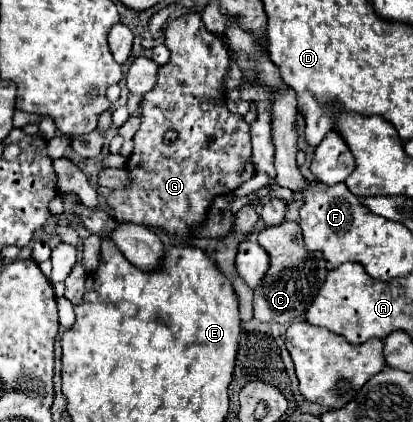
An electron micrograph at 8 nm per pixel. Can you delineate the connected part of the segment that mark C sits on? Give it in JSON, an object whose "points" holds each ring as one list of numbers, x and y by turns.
{"points":[[282,222,278,226,264,228,256,234,256,242,268,252,270,268,264,274,260,286,254,290,254,318,280,324,302,318,326,280,328,262,320,252,304,250,302,230,296,222]]}

